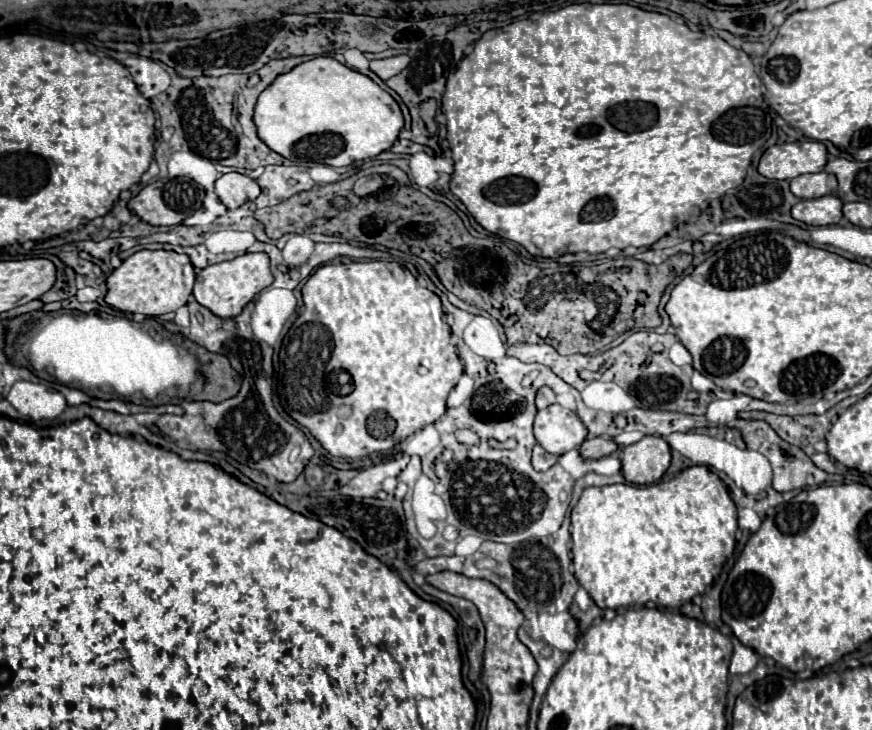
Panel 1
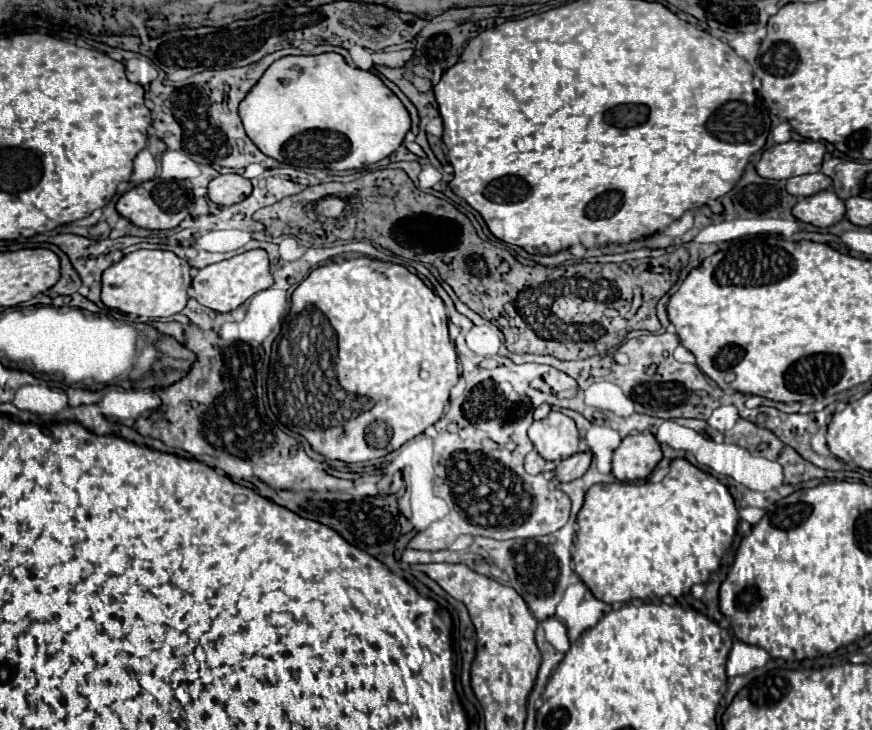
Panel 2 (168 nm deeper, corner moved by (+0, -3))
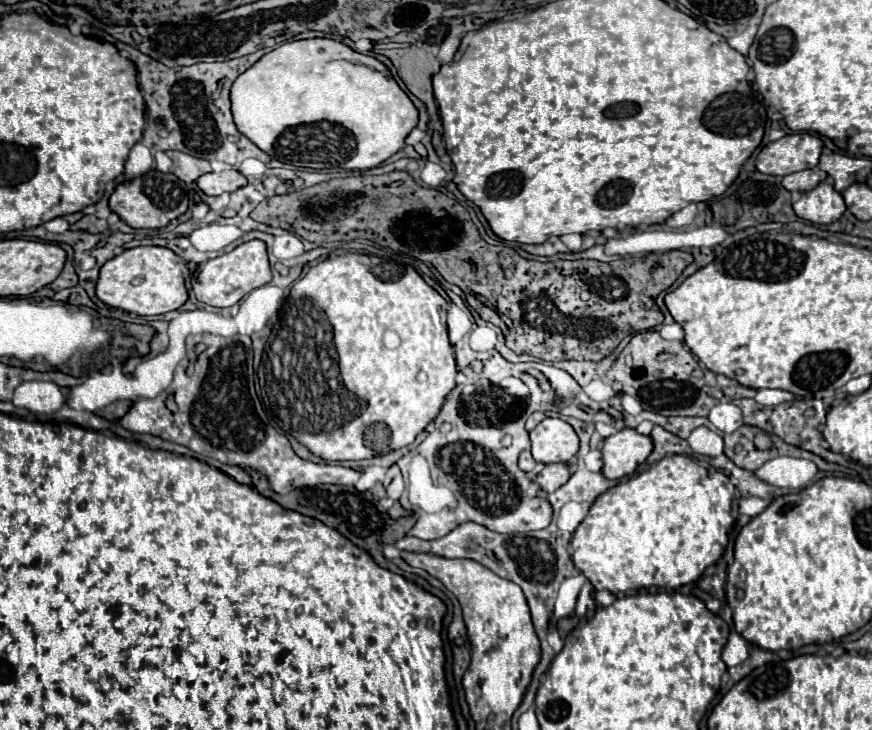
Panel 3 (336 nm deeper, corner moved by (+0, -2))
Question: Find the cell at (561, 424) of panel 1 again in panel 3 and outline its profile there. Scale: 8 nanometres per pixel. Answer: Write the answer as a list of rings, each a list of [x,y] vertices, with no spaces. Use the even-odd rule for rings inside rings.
[[[544,418],[532,432],[532,458],[538,464],[572,462],[578,452],[578,436],[574,428],[560,418]]]

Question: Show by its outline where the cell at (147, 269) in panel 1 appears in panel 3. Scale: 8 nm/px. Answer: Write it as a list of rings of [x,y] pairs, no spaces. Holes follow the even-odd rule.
[[[138,246],[124,250],[122,254],[110,258],[100,268],[100,278],[96,282],[96,296],[112,308],[120,308],[138,316],[158,316],[178,310],[186,300],[188,291],[184,286],[189,269],[187,264],[170,248],[160,246]]]

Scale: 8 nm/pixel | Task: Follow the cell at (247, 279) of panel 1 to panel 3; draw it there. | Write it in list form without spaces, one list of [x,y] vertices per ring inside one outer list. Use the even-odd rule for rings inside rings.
[[[250,240],[236,246],[232,252],[226,252],[218,258],[200,264],[198,274],[192,278],[192,288],[196,298],[208,306],[234,306],[250,290],[264,286],[270,280],[272,280],[272,270],[266,256],[266,244],[262,240]]]

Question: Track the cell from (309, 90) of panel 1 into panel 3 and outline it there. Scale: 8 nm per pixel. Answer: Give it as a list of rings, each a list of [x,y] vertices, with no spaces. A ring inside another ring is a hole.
[[[332,38],[294,40],[264,54],[234,80],[230,100],[240,134],[268,156],[296,168],[330,172],[376,168],[404,148],[406,136],[418,124],[416,106],[392,78],[386,64]]]

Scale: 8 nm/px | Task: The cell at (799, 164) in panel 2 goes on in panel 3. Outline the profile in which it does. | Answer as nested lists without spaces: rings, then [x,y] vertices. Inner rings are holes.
[[[808,132],[788,134],[776,142],[766,144],[756,160],[756,168],[762,174],[786,176],[798,170],[818,166],[822,152],[822,140]]]

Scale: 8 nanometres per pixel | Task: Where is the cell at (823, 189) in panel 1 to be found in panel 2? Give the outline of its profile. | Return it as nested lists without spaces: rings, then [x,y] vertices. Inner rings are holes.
[[[812,173],[812,175],[800,175],[786,181],[786,191],[794,197],[810,197],[816,195],[832,185],[832,179],[824,173]]]

